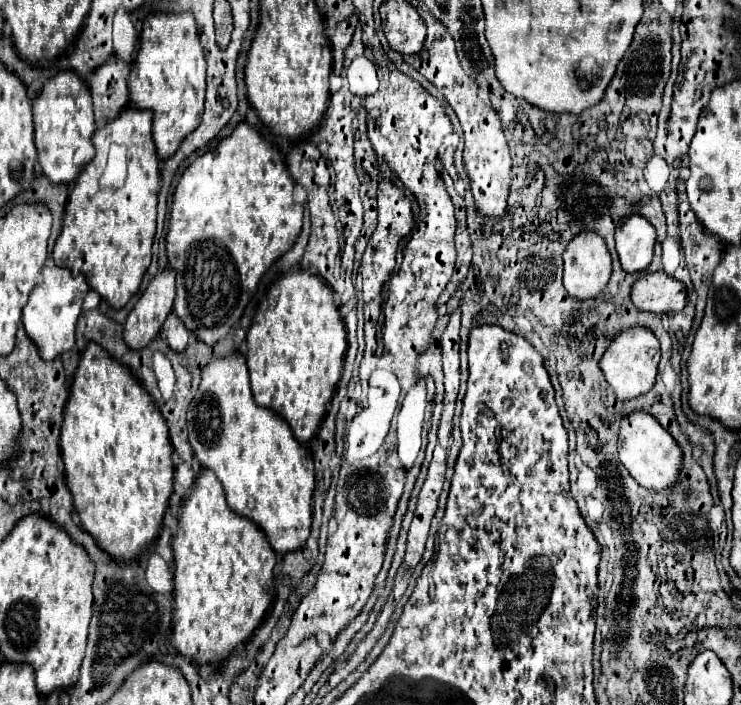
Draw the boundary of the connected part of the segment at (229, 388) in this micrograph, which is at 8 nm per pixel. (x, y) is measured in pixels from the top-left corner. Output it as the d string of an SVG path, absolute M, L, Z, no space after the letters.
M242 352L204 366L200 388L188 406L188 434L200 464L214 470L222 482L228 506L258 522L274 552L286 554L306 544L312 522L312 456L278 414L254 402Z

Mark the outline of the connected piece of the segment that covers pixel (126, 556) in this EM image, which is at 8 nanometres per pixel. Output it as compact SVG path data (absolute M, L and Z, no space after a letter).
M94 342L86 344L74 374L70 398L64 408L60 450L68 490L74 498L74 506L84 530L98 542L102 550L118 560L132 560L142 554L158 536L162 514L166 512L168 498L172 494L174 464L168 424L142 384L116 358L106 354L106 350Z

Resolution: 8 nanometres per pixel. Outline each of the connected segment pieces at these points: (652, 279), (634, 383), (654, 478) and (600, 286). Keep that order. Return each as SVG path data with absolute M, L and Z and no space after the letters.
M662 272L640 276L632 286L632 302L640 312L664 316L682 312L686 306L686 286Z
M634 328L620 332L610 348L606 350L600 368L606 376L606 382L616 392L618 400L632 400L638 398L654 388L656 374L658 374L658 362L660 362L660 344L656 336L646 328Z
M634 412L622 422L620 430L620 442L618 442L620 462L630 472L630 476L646 490L660 492L660 490L672 490L678 484L678 478L682 476L682 450L678 442L646 412Z
M582 232L572 242L568 242L564 252L564 288L576 300L592 300L600 296L610 280L612 260L604 240L596 234Z

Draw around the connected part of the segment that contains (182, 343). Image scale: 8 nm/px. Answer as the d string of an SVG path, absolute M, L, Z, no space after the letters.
M170 314L162 326L162 332L168 340L168 346L176 352L182 352L186 346L188 346L188 340L190 340L190 332L186 330L186 326L178 320L178 316Z

